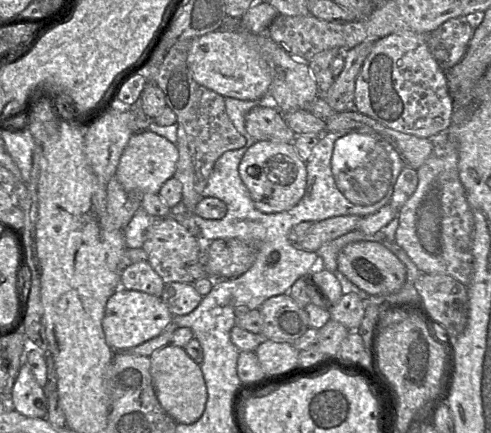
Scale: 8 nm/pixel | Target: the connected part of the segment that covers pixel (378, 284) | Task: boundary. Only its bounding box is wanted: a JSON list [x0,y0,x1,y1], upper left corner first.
[337,241,406,296]

